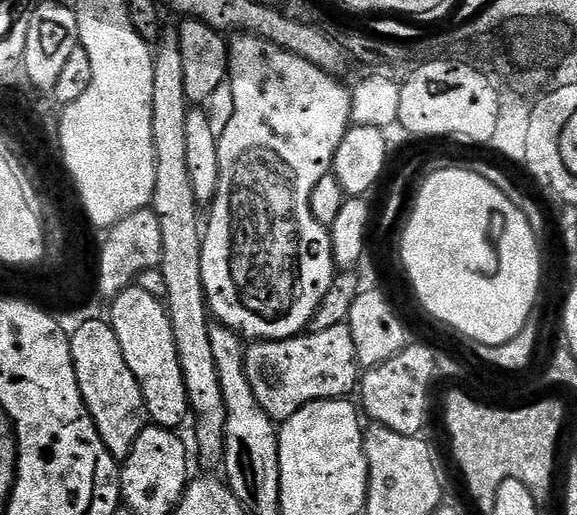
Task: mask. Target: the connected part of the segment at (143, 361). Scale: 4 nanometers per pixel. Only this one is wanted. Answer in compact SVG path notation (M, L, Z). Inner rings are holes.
M138 287L123 289L118 296L111 298L112 317L110 324L114 335L118 335L118 347L122 347L122 355L126 359L126 367L134 371L134 379L138 379L138 387L142 387L142 399L146 403L148 421L160 425L164 429L179 430L180 424L190 417L188 396L182 379L182 371L178 363L178 351L174 347L174 331L170 327L170 319L165 302L159 297L150 295L150 291L142 291Z

